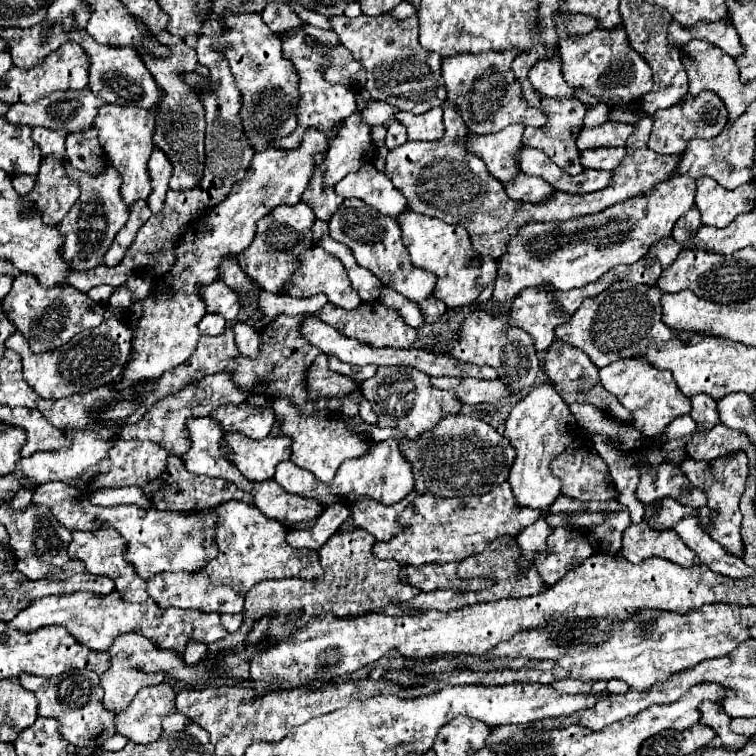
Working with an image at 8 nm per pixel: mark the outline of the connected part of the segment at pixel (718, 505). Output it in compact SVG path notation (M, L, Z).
M736 451L734 459L724 459L718 457L710 463L702 463L702 461L694 461L694 459L686 459L684 463L680 463L682 473L690 479L690 483L698 489L702 489L708 495L708 507L714 511L714 527L710 527L708 535L718 541L722 547L726 547L726 551L730 551L736 557L744 555L744 543L740 537L740 523L742 523L742 513L738 509L740 497L746 489L746 477L748 477L748 457L744 451Z

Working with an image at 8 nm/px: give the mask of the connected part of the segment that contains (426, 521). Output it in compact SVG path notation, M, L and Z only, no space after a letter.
M508 481L496 485L492 491L484 495L472 497L438 497L438 495L422 495L410 507L404 509L402 521L406 523L406 531L396 535L386 543L374 545L374 555L378 559L394 559L400 565L424 565L424 563L448 563L448 561L464 561L476 553L482 553L484 547L500 535L516 537L524 527L532 525L538 517L544 517L550 527L564 527L566 521L572 521L578 529L594 529L604 523L608 513L592 513L592 511L576 511L576 513L550 513L540 509L520 507L514 499L512 487Z

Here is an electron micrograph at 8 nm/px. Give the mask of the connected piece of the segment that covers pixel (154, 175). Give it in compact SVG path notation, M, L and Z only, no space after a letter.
M154 147L154 151L152 151L152 157L148 161L148 171L150 171L150 179L152 179L152 193L148 197L148 205L150 205L152 213L158 213L162 209L164 197L168 193L168 181L172 177L172 163L158 147Z

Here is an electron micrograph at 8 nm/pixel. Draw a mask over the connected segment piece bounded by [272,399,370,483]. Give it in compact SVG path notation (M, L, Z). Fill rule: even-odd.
M276 399L272 407L276 411L276 417L284 423L282 433L292 437L292 457L290 459L298 467L312 471L322 483L330 483L334 479L336 469L340 467L342 461L358 457L370 447L368 439L362 439L362 435L356 435L354 431L350 431L344 423L336 423L338 419L330 413L318 413L318 415L304 417L296 411L294 403L290 403L288 399Z

